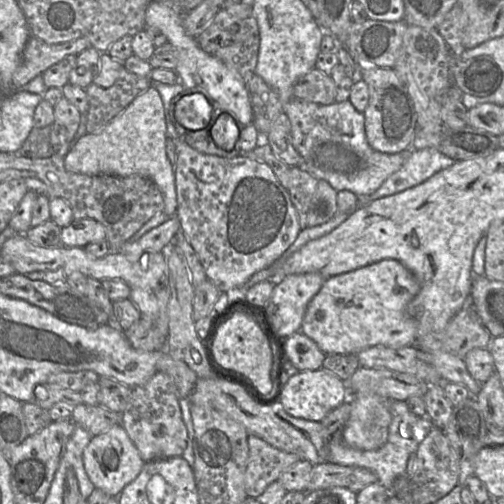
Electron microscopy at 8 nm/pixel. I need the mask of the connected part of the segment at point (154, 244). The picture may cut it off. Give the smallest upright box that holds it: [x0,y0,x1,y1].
[112,216,181,256]

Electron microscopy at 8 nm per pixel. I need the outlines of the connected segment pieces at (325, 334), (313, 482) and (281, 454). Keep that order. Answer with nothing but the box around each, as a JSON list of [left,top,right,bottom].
[[300,259,419,355],[307,462,378,494],[245,434,302,499]]

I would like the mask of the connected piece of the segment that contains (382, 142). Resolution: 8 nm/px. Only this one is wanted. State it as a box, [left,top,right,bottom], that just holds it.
[359,67,417,153]

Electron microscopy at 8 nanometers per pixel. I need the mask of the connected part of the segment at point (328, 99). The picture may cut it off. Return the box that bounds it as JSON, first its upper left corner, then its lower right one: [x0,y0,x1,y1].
[293,68,336,105]

